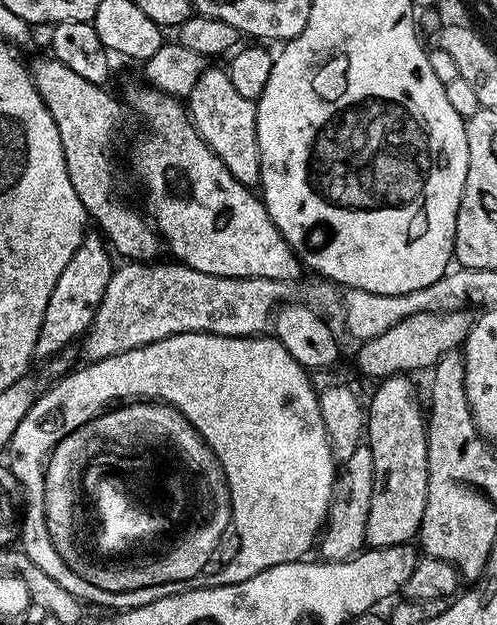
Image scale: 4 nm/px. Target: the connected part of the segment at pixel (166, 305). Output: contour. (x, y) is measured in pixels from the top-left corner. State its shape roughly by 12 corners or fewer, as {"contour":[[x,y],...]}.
{"contour":[[123,262],[88,361],[173,334],[257,336],[290,301],[269,278]]}

